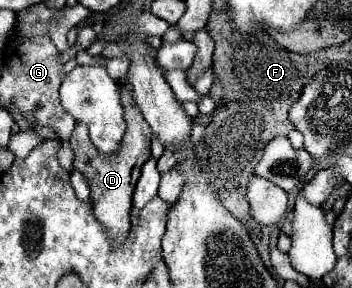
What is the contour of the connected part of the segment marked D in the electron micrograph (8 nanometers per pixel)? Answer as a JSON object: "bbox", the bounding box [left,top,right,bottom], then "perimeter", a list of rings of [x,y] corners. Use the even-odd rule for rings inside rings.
{"bbox":[70,78,150,242],"perimeter":[[[126,78],[120,82],[120,98],[122,98],[124,118],[126,118],[128,128],[126,128],[126,134],[122,138],[122,144],[120,144],[118,152],[114,152],[114,154],[98,152],[88,138],[88,126],[86,124],[76,124],[76,128],[70,136],[70,144],[72,144],[72,150],[74,150],[74,170],[80,170],[88,178],[90,188],[92,188],[90,200],[92,200],[92,206],[94,206],[94,214],[96,214],[98,222],[106,226],[110,238],[116,240],[116,242],[122,242],[126,238],[128,230],[130,230],[130,208],[132,208],[134,186],[140,178],[144,162],[150,158],[148,124],[144,122],[144,116],[134,102],[132,86]]]}

